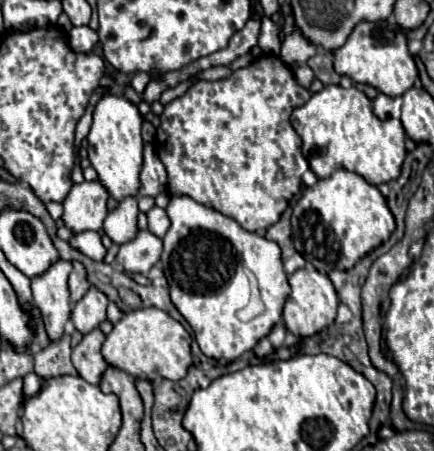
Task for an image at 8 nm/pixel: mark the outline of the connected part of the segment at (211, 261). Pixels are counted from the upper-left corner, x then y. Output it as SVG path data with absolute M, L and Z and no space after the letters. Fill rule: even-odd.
M174 196L166 212L172 226L164 236L164 252L176 252L174 260L170 256L164 258L164 276L170 284L172 304L194 330L196 342L206 356L230 362L238 360L282 320L282 306L290 294L290 284L282 266L280 248L276 242L244 230L236 220L188 196ZM242 268L248 268L256 276L264 302L264 312L248 322L236 316L242 298L238 296L236 300L228 294Z

